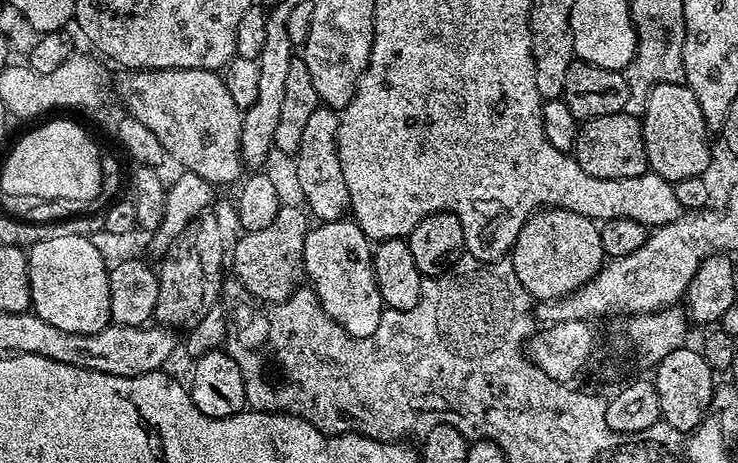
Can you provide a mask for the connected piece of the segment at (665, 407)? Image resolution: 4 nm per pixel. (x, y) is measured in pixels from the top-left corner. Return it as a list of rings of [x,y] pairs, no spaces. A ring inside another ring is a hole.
[[[685,346],[666,354],[655,365],[654,383],[658,390],[658,406],[661,421],[673,428],[673,433],[689,434],[699,427],[709,409],[712,407],[714,369],[708,365],[706,358],[695,347]],[[683,432],[683,433],[682,433]]]

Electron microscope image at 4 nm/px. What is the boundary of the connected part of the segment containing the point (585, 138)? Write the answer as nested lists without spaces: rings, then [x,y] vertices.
[[[623,111],[583,121],[576,136],[574,155],[582,170],[594,178],[634,178],[649,171],[641,117]]]

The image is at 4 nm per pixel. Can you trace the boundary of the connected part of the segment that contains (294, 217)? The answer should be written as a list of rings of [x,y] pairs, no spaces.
[[[283,206],[270,226],[263,230],[244,232],[230,252],[230,266],[243,286],[265,304],[284,303],[305,279],[304,246],[310,220],[299,206]]]

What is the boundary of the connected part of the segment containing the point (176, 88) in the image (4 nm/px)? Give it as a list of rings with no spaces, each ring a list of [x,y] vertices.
[[[210,68],[132,70],[120,80],[120,100],[124,103],[123,111],[149,127],[158,142],[162,142],[165,153],[171,159],[173,156],[181,169],[198,174],[214,186],[235,185],[241,179],[240,172],[245,171],[240,158],[242,110],[234,106],[234,98],[230,98],[230,90],[226,90],[226,82],[219,71]]]

